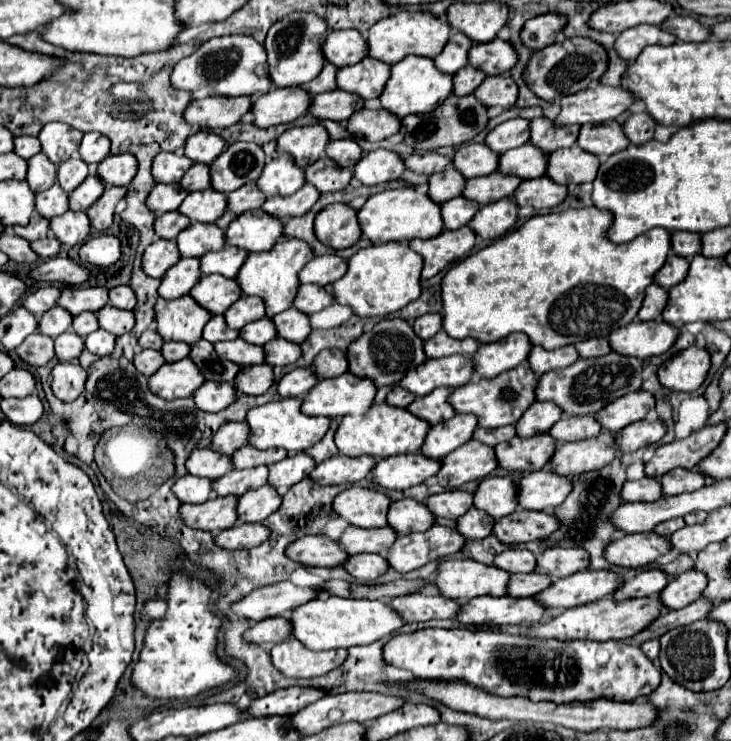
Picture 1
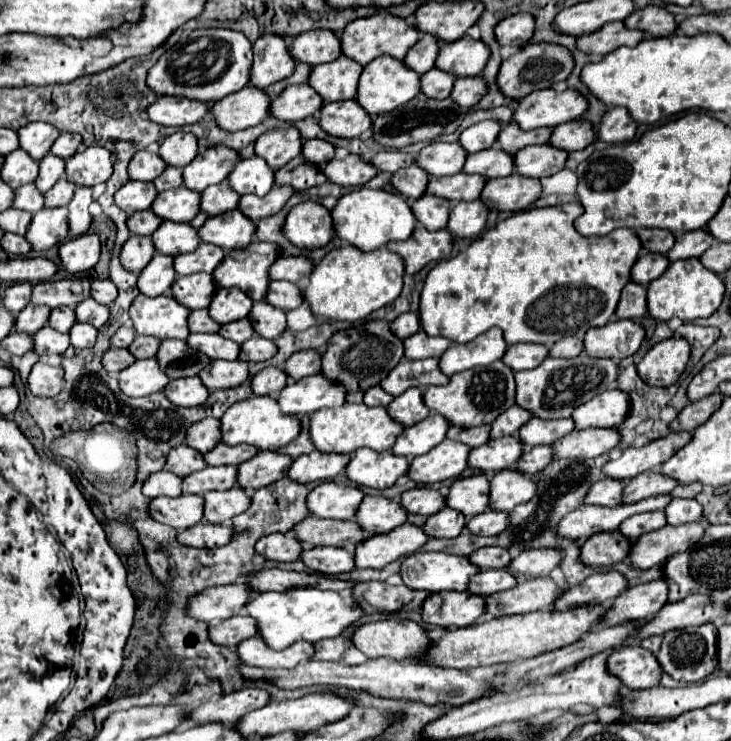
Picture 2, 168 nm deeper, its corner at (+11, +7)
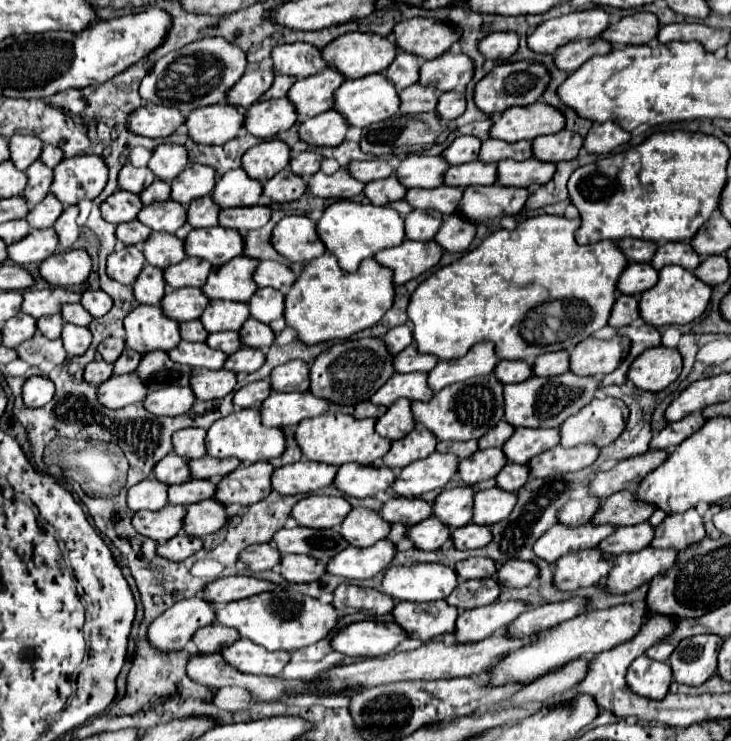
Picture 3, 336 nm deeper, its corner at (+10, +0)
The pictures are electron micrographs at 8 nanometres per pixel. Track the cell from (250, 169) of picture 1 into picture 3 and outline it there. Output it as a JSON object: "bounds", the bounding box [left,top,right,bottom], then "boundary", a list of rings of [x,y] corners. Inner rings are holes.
{"bounds":[172,164,216,204],"boundary":[[[188,164],[184,172],[180,172],[172,180],[172,200],[180,204],[190,204],[194,198],[202,198],[214,190],[216,172],[204,164]]]}

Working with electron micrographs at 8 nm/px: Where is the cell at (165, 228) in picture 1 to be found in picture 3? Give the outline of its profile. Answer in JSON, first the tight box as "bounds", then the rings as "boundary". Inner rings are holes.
{"bounds":[116,220,150,244],"boundary":[[[132,220],[132,222],[122,222],[116,226],[116,238],[126,244],[144,244],[150,238],[150,228],[146,228],[140,220]]]}

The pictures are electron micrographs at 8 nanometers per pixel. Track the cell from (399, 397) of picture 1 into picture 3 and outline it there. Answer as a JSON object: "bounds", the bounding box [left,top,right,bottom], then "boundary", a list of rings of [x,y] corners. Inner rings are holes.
{"bounds":[354,402,386,418],"boundary":[[[362,402],[362,404],[358,404],[356,410],[354,410],[354,416],[356,416],[356,418],[380,418],[382,414],[386,414],[386,408],[376,406],[376,404],[372,404],[372,402]]]}

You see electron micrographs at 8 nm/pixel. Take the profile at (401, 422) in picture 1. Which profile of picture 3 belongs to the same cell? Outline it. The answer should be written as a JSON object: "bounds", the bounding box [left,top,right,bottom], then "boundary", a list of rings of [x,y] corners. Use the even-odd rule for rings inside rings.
{"bounds":[296,414,392,466],"boundary":[[[322,414],[316,418],[302,420],[296,428],[296,440],[302,448],[302,454],[310,461],[326,462],[342,466],[348,462],[358,462],[364,466],[378,466],[384,454],[390,450],[392,440],[378,436],[374,428],[374,418],[354,418],[350,414]]]}

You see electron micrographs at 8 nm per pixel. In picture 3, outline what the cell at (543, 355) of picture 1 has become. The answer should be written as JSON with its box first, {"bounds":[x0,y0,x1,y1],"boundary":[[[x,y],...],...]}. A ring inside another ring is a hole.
{"bounds":[494,360,532,384],"boundary":[[[500,360],[494,374],[498,376],[498,380],[502,380],[502,384],[512,384],[512,382],[520,382],[532,376],[532,364],[524,362],[524,360]]]}

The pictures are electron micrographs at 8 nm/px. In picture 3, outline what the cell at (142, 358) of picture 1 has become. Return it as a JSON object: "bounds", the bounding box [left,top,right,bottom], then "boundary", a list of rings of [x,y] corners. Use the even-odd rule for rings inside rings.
{"bounds":[84,358,114,384],"boundary":[[[98,358],[98,360],[94,360],[94,362],[90,362],[86,366],[84,378],[88,382],[92,382],[92,384],[102,384],[102,382],[106,382],[112,376],[112,372],[114,372],[112,364],[106,362],[106,360],[102,360],[102,358]]]}

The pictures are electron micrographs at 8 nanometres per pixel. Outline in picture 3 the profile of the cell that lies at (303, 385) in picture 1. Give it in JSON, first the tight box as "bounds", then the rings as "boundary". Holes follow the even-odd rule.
{"bounds":[234,380,272,408],"boundary":[[[260,380],[260,382],[252,382],[244,388],[240,388],[234,394],[234,406],[236,408],[260,408],[262,402],[272,394],[270,382],[268,380]]]}

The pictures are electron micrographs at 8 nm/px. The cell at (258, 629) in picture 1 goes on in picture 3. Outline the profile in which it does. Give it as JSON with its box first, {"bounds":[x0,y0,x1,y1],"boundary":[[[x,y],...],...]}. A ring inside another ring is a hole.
{"bounds":[192,624,240,654],"boundary":[[[210,624],[200,628],[194,636],[192,636],[196,648],[202,654],[214,654],[220,652],[222,648],[234,644],[234,640],[240,640],[238,632],[234,632],[234,628],[226,628],[222,624]]]}

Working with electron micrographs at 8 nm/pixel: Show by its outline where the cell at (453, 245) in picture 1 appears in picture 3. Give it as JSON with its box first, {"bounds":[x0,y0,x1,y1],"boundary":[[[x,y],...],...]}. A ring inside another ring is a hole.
{"bounds":[374,240,442,284],"boundary":[[[404,240],[398,248],[380,250],[374,258],[394,270],[394,284],[406,284],[408,280],[428,272],[442,258],[442,246],[436,240],[418,242]]]}

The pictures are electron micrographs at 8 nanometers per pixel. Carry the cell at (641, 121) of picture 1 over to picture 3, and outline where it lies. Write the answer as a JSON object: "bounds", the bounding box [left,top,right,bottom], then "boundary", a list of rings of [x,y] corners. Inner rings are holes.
{"bounds":[584,122,632,154],"boundary":[[[602,122],[602,124],[594,124],[588,132],[588,136],[584,138],[584,150],[592,152],[592,154],[610,154],[616,148],[628,144],[632,138],[630,132],[618,128],[618,124],[614,122]]]}

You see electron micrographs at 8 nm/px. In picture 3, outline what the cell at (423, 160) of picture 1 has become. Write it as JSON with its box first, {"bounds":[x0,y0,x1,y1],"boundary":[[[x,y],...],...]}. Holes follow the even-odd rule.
{"bounds":[348,160,394,182],"boundary":[[[366,160],[366,162],[352,162],[348,172],[360,180],[360,182],[374,182],[374,180],[382,180],[394,174],[394,168],[386,162],[386,160]]]}

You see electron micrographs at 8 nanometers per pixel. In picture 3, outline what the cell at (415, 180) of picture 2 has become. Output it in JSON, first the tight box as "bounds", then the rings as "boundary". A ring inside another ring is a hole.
{"bounds":[364,176,408,206],"boundary":[[[388,176],[386,180],[378,180],[378,182],[368,182],[364,188],[366,198],[376,204],[376,206],[386,206],[388,202],[396,202],[396,200],[404,200],[408,188],[404,188],[404,184],[398,184],[396,176]]]}

